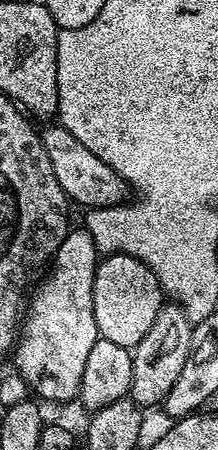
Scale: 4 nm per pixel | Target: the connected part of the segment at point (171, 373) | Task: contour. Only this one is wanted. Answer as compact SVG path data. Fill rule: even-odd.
M166 304L152 322L152 328L144 334L144 340L132 348L132 384L129 399L140 408L165 403L168 392L172 392L172 384L180 380L180 371L184 368L184 360L188 360L188 352L192 344L194 326L190 318L181 310L181 305Z

